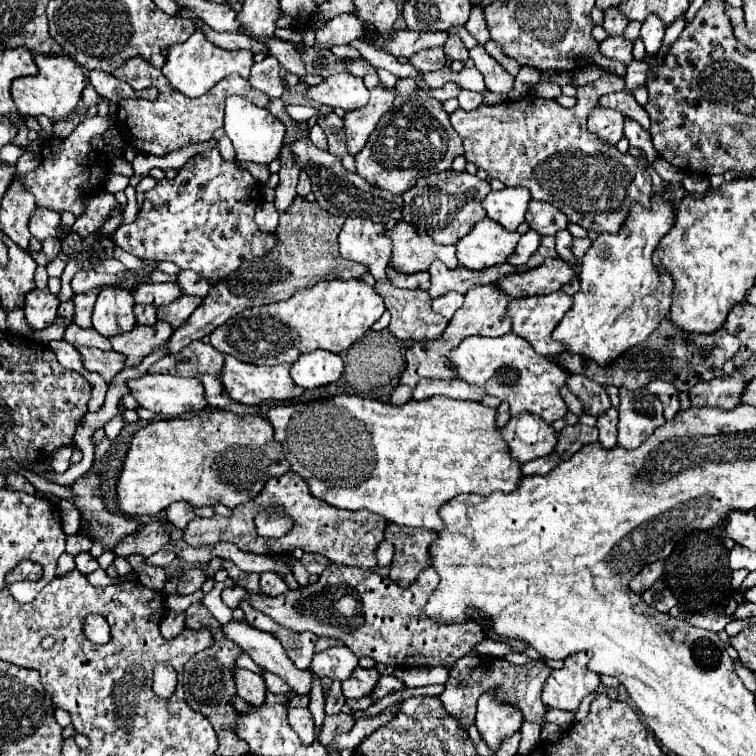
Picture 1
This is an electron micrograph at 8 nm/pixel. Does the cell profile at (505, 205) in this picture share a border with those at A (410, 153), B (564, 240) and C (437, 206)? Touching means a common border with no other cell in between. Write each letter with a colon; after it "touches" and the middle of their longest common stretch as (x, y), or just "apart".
A: apart
B: apart
C: touches (482, 205)

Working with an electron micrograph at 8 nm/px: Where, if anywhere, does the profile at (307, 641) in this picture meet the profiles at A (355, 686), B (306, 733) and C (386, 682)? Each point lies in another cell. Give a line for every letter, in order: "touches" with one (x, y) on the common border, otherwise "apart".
A: apart
B: apart
C: apart

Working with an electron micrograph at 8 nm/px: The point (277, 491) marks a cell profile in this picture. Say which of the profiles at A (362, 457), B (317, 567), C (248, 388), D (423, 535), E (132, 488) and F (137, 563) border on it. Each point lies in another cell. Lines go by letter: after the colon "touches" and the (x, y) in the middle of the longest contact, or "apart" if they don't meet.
A: touches (333, 504)
B: touches (317, 553)
C: apart
D: touches (383, 530)
E: touches (264, 485)
F: apart

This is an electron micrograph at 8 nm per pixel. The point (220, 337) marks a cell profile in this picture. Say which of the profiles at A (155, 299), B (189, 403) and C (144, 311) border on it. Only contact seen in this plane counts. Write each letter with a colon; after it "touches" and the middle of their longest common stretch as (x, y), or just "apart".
A: apart
B: apart
C: apart

